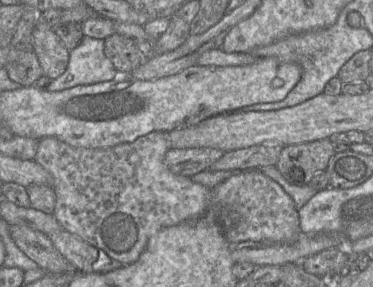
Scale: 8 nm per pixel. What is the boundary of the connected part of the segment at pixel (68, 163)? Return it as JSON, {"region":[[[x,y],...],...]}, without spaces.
{"region":[[[162,131],[108,148],[73,147],[55,137],[45,137],[39,140],[34,161],[51,175],[51,186],[56,195],[52,215],[62,229],[101,249],[121,264],[129,265],[139,258],[150,238],[161,229],[194,221],[209,209],[211,189],[190,177],[172,173],[165,165],[169,149],[167,132]]]}

